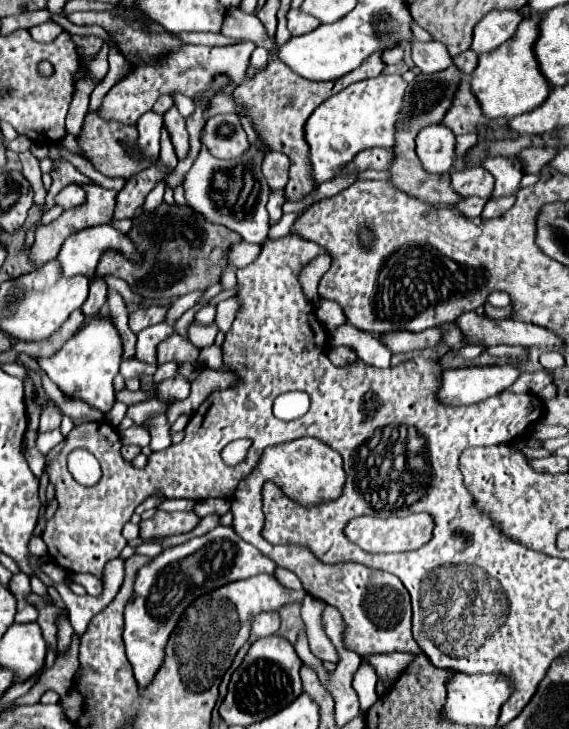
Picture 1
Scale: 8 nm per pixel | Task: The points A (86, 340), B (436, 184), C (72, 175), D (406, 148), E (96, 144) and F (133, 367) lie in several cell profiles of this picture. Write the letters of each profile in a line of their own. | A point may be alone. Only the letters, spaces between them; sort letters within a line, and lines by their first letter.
A
B D
C
E
F

